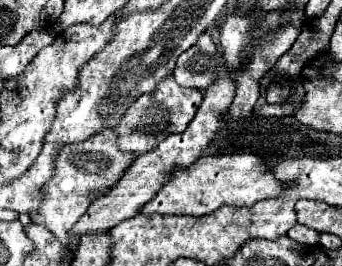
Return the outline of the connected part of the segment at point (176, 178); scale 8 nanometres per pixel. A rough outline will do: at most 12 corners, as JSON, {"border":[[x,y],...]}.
{"border":[[254,154],[174,168],[142,214],[210,214],[276,198]]}

